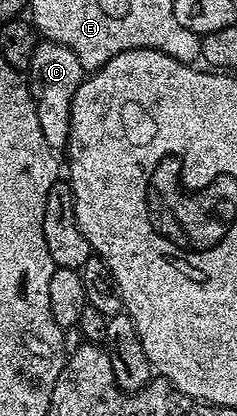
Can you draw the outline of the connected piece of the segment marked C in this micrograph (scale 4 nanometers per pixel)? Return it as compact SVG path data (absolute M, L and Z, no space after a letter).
M38 41L35 56L27 71L27 81L39 112L39 128L43 128L43 137L55 152L64 151L68 147L71 104L82 77L83 67L79 64L79 56L75 56L71 48L58 42Z

